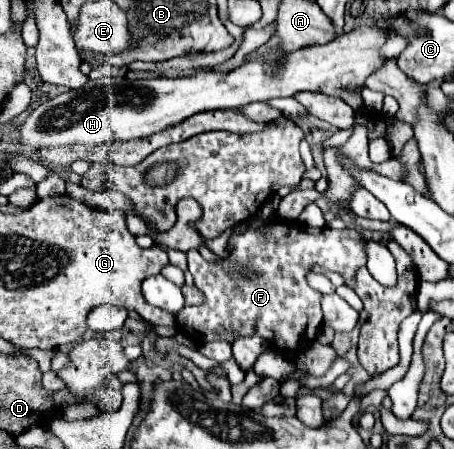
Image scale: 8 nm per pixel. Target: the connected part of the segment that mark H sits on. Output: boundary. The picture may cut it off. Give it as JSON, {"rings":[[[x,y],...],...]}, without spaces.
{"rings":[[[380,25],[358,27],[350,33],[340,35],[330,45],[310,47],[310,49],[300,49],[300,51],[288,53],[280,61],[278,77],[266,77],[262,65],[246,63],[226,75],[206,71],[206,73],[198,73],[194,77],[178,77],[178,79],[144,81],[144,79],[112,77],[112,79],[88,81],[82,89],[60,93],[60,95],[48,99],[46,103],[38,105],[20,125],[20,143],[38,151],[44,147],[50,149],[50,147],[64,147],[64,145],[104,145],[104,143],[112,143],[112,141],[130,141],[130,139],[148,137],[162,129],[178,125],[180,121],[188,119],[194,113],[214,111],[214,109],[240,109],[254,101],[270,101],[274,97],[292,97],[298,91],[316,91],[316,93],[336,95],[336,97],[342,97],[346,103],[350,103],[358,111],[358,109],[362,109],[362,99],[354,97],[354,93],[350,97],[346,97],[344,93],[338,93],[338,89],[354,89],[354,85],[364,85],[364,81],[386,63],[386,57],[380,55],[378,49],[386,43],[388,37],[390,37],[390,31],[386,27],[380,27]]]}

